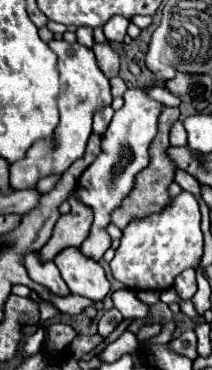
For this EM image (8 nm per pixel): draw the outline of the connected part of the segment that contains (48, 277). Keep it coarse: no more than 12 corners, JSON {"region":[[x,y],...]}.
{"region":[[38,252],[26,254],[26,268],[34,282],[56,296],[70,290],[54,262],[40,264]]}

